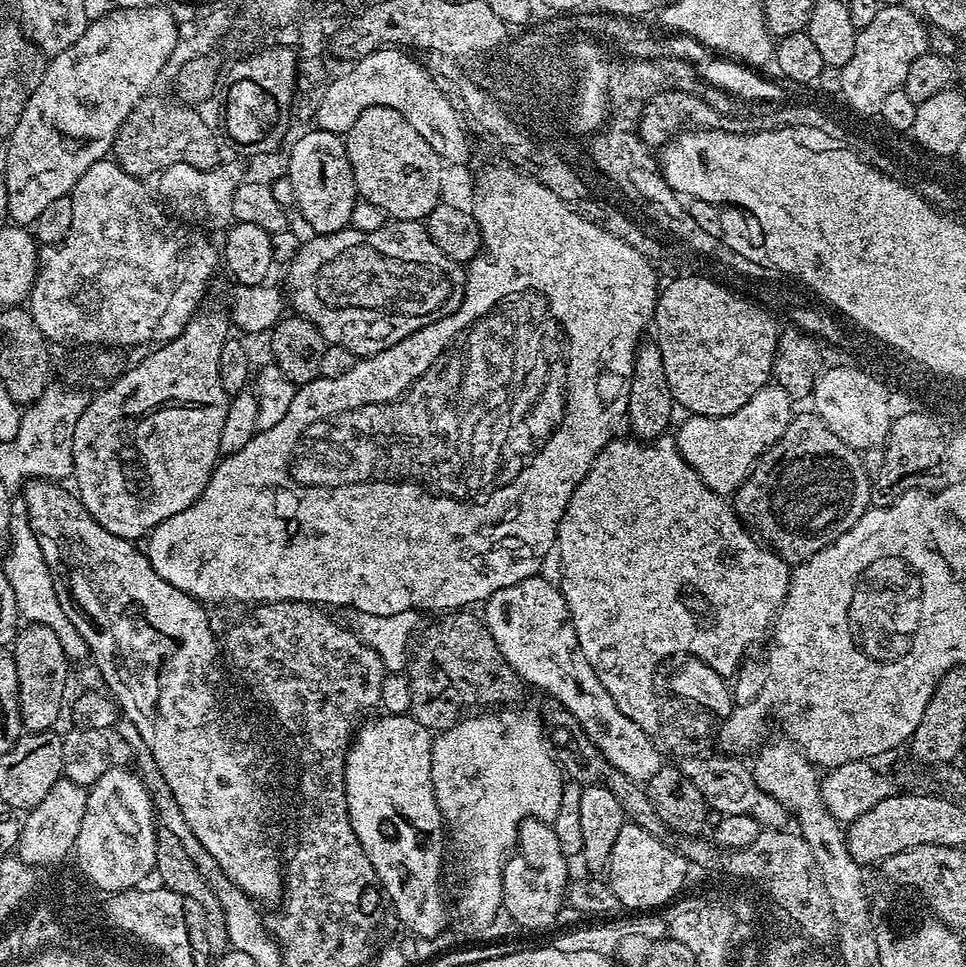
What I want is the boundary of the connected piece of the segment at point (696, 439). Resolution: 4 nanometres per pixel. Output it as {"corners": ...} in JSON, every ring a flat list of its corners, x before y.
{"corners":[[766,386,748,400,743,407,729,416,694,416,689,415,688,421,680,428,680,433,674,436,676,447,680,450,685,462,700,475,715,492,721,494,735,493,743,484,750,469,756,461,780,439,780,435,788,428,794,415,793,397,788,395,786,389,779,386]]}

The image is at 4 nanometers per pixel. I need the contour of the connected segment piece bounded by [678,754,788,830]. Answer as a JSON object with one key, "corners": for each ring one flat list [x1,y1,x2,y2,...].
{"corners":[[711,755,708,759,682,759,678,762,680,772,686,774,701,791,709,809,720,816,751,816,757,825,767,829,781,829,788,810,780,801,768,795,757,785,751,769,736,756]]}

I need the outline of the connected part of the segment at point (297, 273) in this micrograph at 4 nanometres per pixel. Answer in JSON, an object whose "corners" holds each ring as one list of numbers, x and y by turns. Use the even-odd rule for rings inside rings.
{"corners":[[349,226,343,232,313,235,311,237,313,240,305,239,301,243,298,254,286,268,286,272,288,272,286,296,290,301,291,311,295,315,305,316,307,320,314,322,314,326,318,326,318,330,329,344,340,344,346,350,353,352,357,358,377,356,380,352,385,352,390,346,410,338,410,334,429,327,422,318,414,320,414,316,410,312,396,312,396,310,388,310,388,308,380,308,380,312,374,312,374,314,364,312,364,310,344,310,344,312,312,310,312,290,310,290,310,286,312,286,314,266,320,266,326,258,332,258,336,252,340,252,340,250,348,248,350,244,356,244,358,240,362,240,362,233,364,233,362,230]]}

